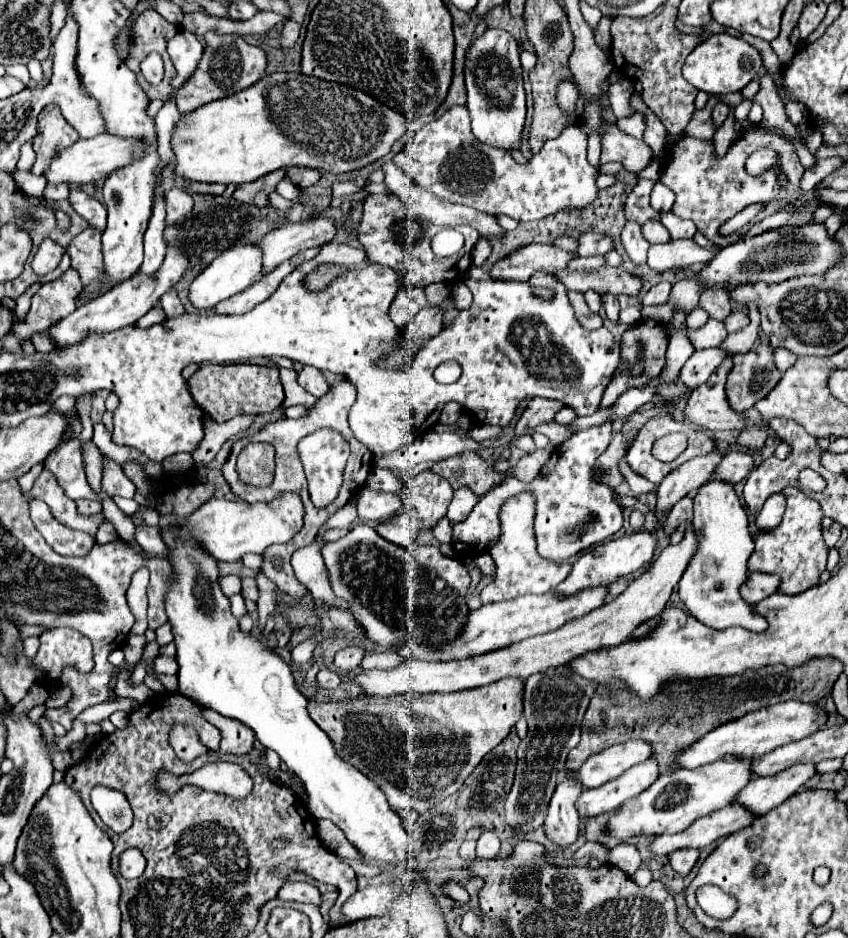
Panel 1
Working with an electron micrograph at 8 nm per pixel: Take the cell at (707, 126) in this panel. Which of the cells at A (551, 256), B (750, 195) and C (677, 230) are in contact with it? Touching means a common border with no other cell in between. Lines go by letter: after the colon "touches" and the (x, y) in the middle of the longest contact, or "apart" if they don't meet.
A: apart
B: touches (697, 138)
C: apart

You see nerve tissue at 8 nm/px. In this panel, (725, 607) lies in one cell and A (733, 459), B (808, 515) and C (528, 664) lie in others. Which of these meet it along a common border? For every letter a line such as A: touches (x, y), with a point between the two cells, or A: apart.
A: touches (721, 480)
B: touches (752, 553)
C: touches (691, 555)

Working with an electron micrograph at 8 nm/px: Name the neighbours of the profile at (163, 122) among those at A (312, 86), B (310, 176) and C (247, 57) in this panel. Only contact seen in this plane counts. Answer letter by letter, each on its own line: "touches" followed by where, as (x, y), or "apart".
A: touches (171, 137)
B: apart
C: touches (176, 106)

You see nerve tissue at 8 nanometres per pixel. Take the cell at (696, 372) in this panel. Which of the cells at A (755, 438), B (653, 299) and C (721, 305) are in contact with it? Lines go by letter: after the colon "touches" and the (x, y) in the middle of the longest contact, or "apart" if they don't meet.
A: apart
B: apart
C: apart

